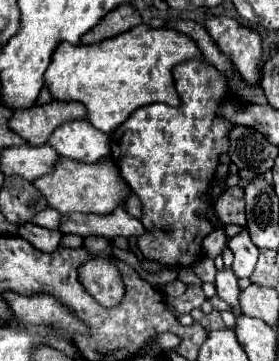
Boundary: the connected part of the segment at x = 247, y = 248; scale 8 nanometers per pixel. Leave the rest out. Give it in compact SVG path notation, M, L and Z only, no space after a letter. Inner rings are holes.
M247 229L241 231L239 235L235 235L233 239L229 239L227 247L233 251L235 261L233 261L233 273L237 277L251 277L251 273L255 271L255 263L257 263L257 255L259 249L251 243Z

